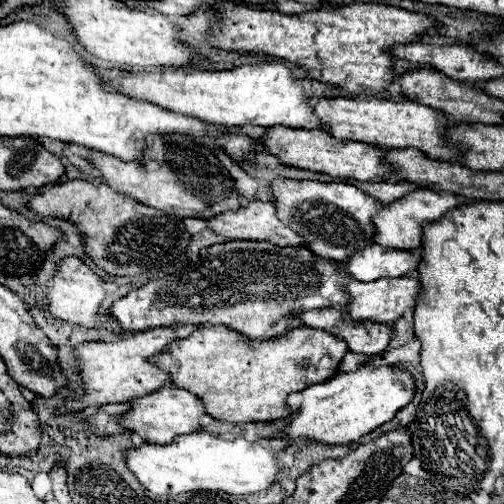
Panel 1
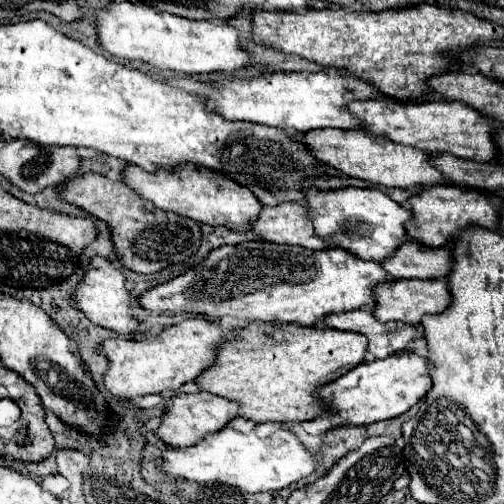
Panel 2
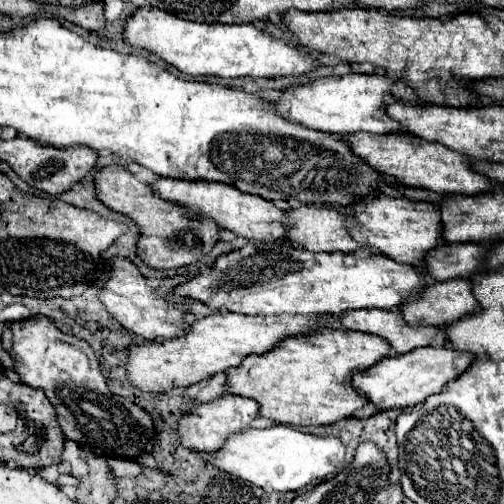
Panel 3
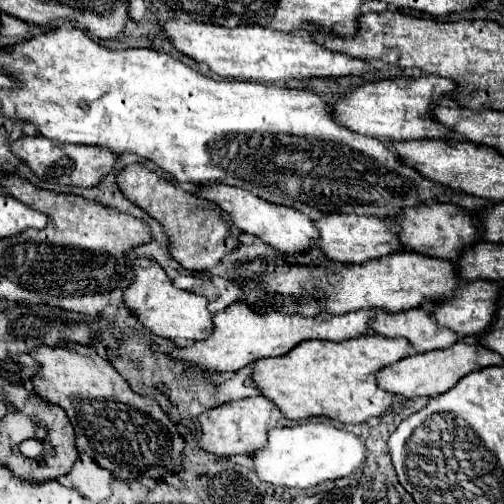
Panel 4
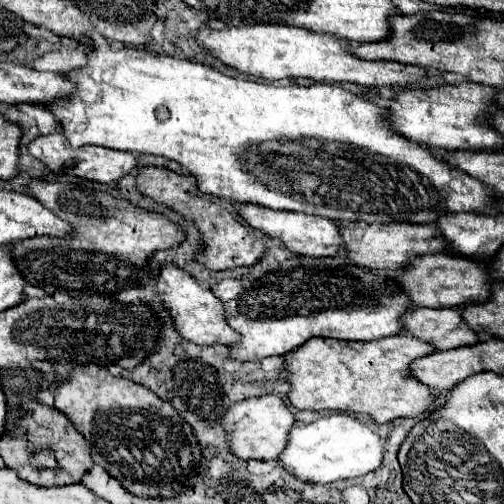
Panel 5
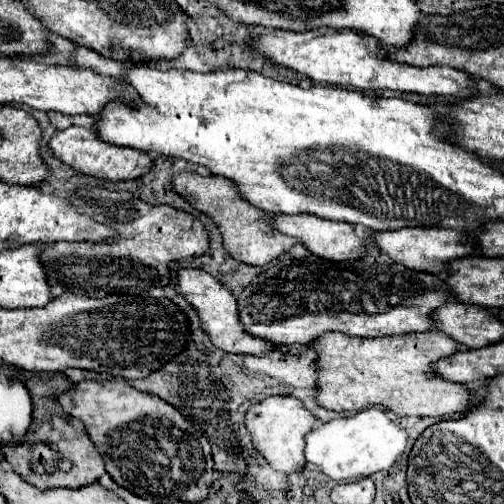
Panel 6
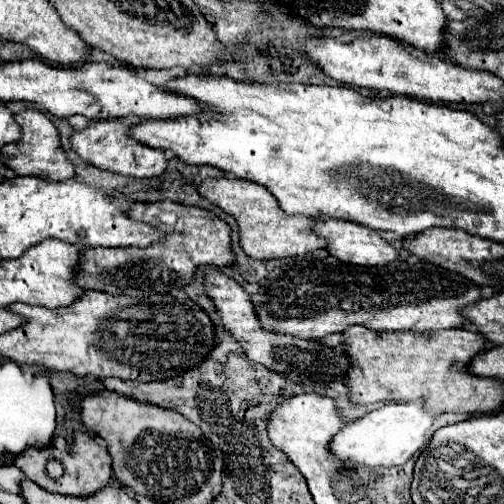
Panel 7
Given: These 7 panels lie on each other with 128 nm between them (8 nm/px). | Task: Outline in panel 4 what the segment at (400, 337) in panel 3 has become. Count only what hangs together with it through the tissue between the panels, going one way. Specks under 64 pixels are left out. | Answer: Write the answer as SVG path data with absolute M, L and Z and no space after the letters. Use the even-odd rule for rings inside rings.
M412 308L396 314L378 310L368 326L382 336L406 338L416 352L448 348L458 342L458 336L452 330L436 324L422 308Z

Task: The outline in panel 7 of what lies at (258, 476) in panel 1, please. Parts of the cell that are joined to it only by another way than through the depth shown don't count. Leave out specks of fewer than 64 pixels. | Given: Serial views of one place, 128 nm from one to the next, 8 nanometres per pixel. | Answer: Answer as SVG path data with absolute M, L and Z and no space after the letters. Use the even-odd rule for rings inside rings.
M424 400L408 402L408 404L386 404L370 414L346 422L336 436L330 440L332 456L342 460L348 466L366 466L366 468L382 468L382 466L400 466L410 456L422 452L430 442L430 428L434 416L424 410Z

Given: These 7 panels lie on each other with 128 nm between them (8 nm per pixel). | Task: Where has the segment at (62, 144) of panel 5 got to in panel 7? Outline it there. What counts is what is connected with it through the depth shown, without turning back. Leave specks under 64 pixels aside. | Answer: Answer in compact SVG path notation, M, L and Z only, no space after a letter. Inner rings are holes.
M90 120L84 130L74 132L70 136L70 146L84 162L88 162L88 164L92 164L100 170L122 174L122 176L134 176L134 178L160 176L166 170L166 164L168 164L162 150L150 148L146 144L132 140L128 136L128 126L118 122L118 120L104 120L104 122Z

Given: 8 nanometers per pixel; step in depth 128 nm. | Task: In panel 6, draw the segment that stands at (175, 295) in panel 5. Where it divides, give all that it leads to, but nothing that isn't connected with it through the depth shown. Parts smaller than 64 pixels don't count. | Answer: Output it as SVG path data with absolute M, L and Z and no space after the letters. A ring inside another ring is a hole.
M180 268L176 286L178 286L180 294L186 298L186 302L198 312L200 328L210 336L210 342L216 348L220 348L224 352L232 352L232 354L262 354L262 352L274 350L272 344L258 340L258 338L244 332L244 326L238 320L236 298L216 278L212 278L208 272L194 270L194 268Z

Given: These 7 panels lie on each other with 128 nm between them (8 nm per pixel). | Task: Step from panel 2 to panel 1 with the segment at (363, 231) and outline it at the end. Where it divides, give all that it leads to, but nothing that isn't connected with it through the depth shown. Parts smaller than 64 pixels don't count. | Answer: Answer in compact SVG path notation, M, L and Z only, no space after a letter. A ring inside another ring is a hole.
M274 178L272 194L276 204L276 216L282 224L288 224L294 232L304 236L304 244L320 258L328 260L346 260L354 250L372 244L374 222L372 216L382 206L372 196L364 194L352 184L346 182L312 182L312 180L288 180Z

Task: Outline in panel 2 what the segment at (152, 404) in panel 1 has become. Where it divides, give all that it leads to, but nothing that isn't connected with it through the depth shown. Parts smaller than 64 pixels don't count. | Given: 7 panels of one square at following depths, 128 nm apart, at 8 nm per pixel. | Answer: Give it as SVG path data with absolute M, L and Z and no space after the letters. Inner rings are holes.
M176 392L164 406L162 422L156 430L156 436L168 446L186 448L186 446L192 446L192 444L200 442L202 438L206 438L206 434L218 432L222 426L226 426L226 422L230 422L236 416L238 416L238 404L236 402L230 402L226 398L214 396L208 392L194 392L194 394Z

